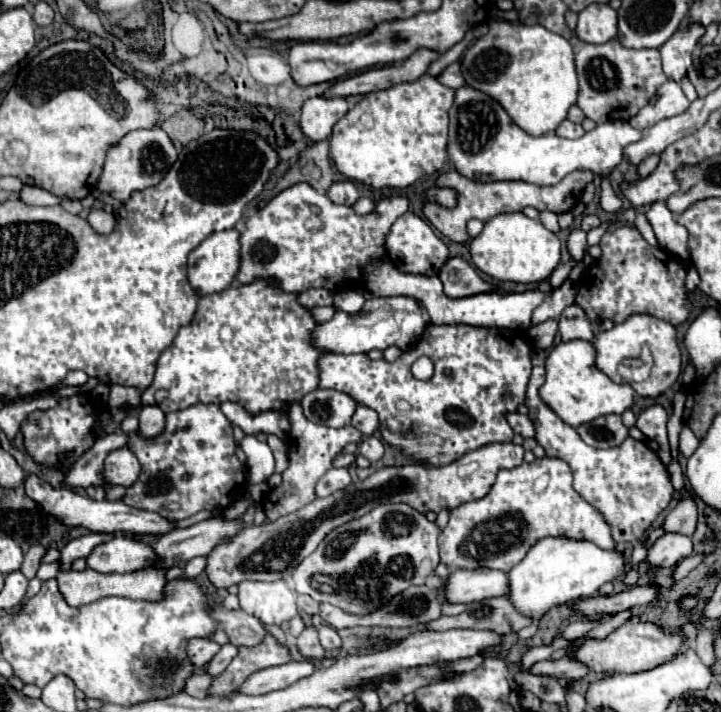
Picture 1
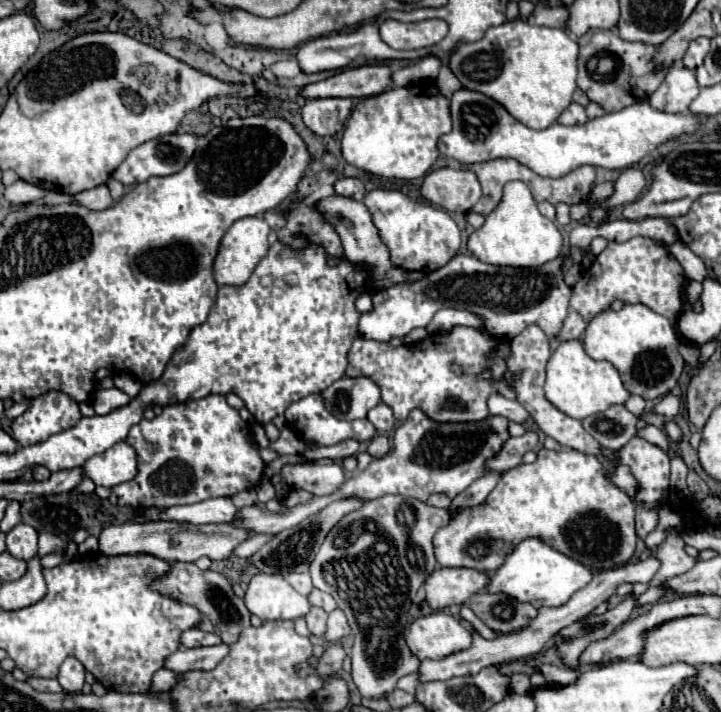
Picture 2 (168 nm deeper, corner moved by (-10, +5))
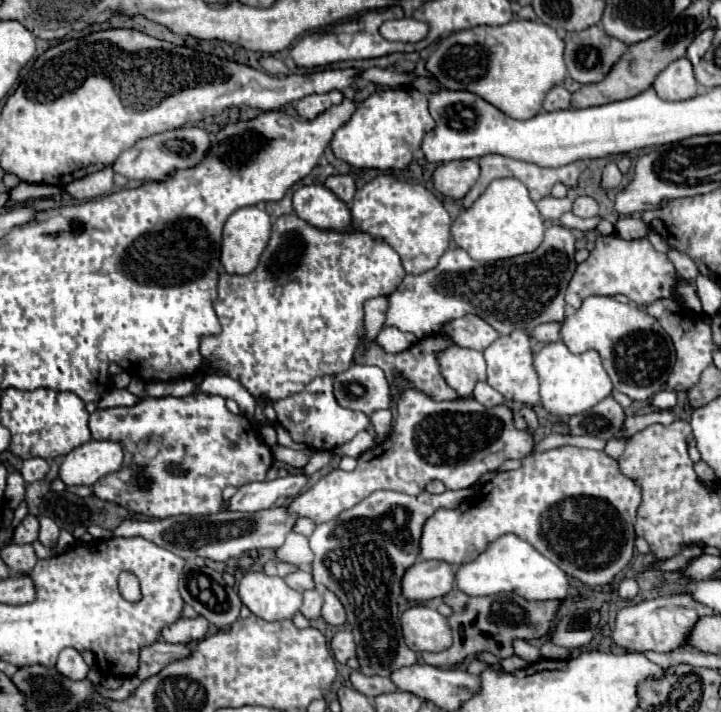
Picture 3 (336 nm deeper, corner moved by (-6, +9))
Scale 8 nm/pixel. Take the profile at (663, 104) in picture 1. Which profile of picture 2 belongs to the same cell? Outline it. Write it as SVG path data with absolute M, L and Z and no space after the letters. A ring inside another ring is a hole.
M672 66L664 76L660 88L648 98L652 106L668 112L686 112L690 102L700 94L696 76L686 66Z

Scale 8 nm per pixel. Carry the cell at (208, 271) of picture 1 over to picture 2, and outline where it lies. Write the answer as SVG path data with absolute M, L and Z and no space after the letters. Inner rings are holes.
M248 216L248 218L236 220L220 242L220 250L218 250L218 256L216 256L216 262L214 262L214 280L220 286L224 286L224 284L230 284L230 286L244 284L250 278L250 274L254 272L256 264L268 252L268 234L270 234L270 226L260 216Z

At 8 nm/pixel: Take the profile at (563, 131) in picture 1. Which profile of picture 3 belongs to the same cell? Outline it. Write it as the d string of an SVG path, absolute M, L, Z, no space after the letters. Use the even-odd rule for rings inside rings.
M556 86L552 88L548 94L546 94L546 100L544 100L544 110L546 112L552 112L552 110L570 110L570 100L572 100L572 94L564 88L564 86Z

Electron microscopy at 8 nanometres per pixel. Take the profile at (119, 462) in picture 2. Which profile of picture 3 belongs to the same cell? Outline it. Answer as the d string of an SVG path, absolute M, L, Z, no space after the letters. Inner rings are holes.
M90 440L74 448L60 464L60 480L66 486L92 486L106 474L120 470L124 460L122 446L110 440Z

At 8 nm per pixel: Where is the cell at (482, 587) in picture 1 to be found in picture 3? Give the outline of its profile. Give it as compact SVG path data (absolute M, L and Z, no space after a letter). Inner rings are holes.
M418 560L402 578L402 594L412 602L442 598L456 584L456 568L440 560Z

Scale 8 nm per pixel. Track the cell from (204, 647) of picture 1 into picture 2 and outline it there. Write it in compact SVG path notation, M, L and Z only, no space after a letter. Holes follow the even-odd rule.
M188 628L182 632L180 636L180 644L184 648L198 648L198 646L216 646L220 644L220 638L216 638L216 634L212 632L204 632L200 628Z

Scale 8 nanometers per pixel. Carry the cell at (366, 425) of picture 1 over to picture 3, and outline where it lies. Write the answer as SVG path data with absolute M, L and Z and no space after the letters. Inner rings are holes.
M376 410L370 414L370 422L376 430L376 442L388 438L390 434L390 428L392 428L392 414L390 410Z

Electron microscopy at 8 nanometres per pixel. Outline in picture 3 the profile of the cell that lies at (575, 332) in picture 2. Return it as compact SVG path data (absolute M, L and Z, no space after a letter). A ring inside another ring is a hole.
M562 322L540 324L532 330L532 336L540 342L556 342L556 340L560 340L560 326L562 326Z

